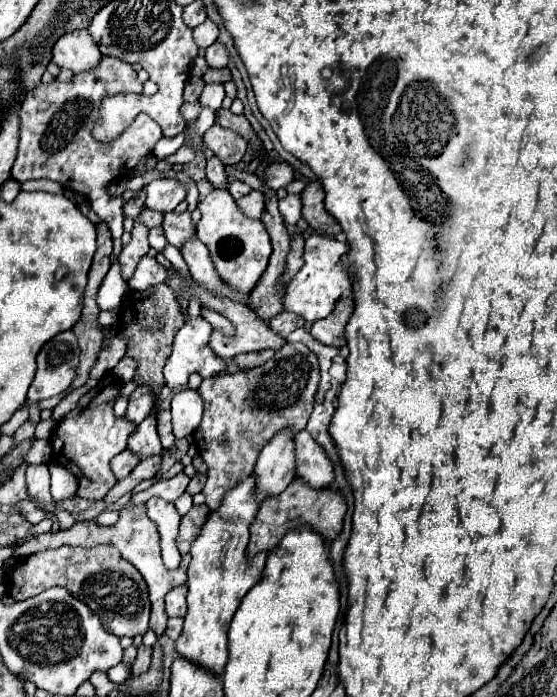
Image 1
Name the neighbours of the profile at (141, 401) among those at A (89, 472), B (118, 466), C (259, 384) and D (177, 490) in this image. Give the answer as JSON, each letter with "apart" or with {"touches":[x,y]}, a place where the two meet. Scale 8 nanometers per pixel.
{"A":{"touches":[129,421]},"B":"apart","C":"apart","D":"apart"}

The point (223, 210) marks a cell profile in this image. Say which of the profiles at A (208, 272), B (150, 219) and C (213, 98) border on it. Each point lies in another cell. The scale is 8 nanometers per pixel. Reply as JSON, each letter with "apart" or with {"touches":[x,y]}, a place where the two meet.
{"A":{"touches":[215,268]},"B":"apart","C":"apart"}

